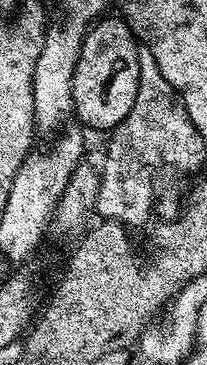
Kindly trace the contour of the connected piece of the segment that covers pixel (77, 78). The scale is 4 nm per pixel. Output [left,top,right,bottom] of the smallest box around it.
[72,17,140,132]

